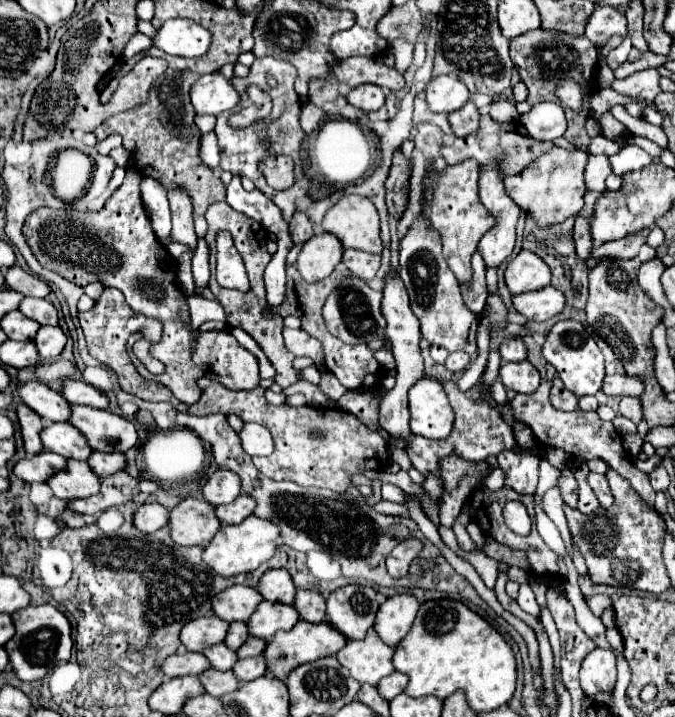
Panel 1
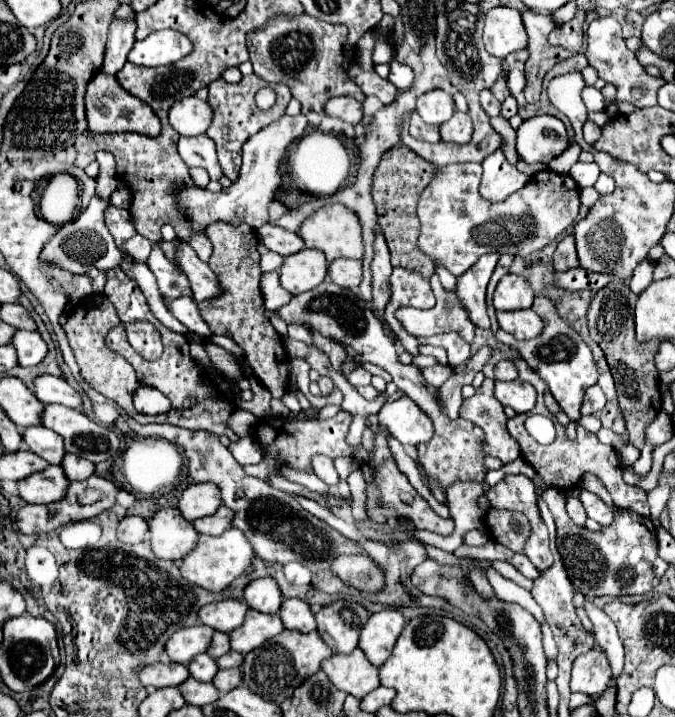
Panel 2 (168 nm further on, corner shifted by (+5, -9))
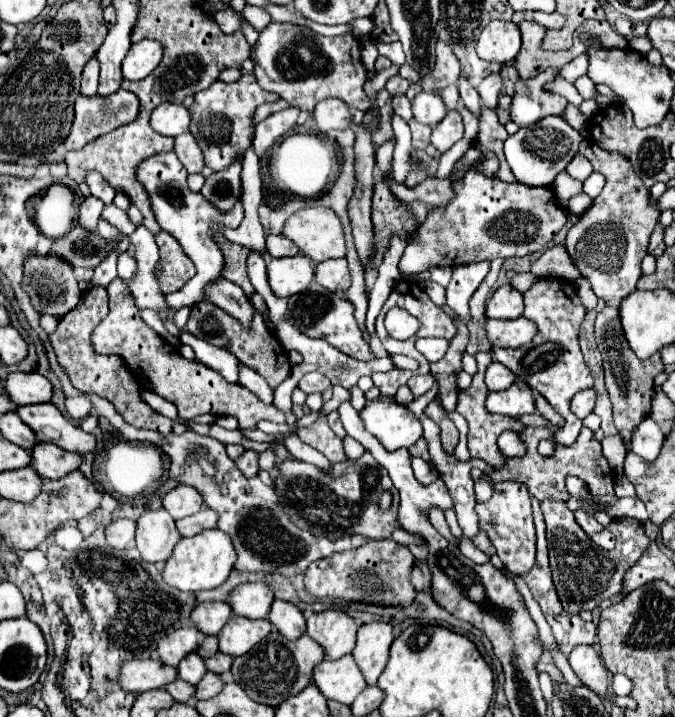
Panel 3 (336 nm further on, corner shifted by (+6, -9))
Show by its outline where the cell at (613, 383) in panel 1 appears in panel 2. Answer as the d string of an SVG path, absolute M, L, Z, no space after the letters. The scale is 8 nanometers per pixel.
M595 384L595 386L589 386L589 388L585 390L585 396L583 396L581 414L583 414L583 416L597 414L603 406L605 406L605 394L601 392L601 388L599 388L597 384Z

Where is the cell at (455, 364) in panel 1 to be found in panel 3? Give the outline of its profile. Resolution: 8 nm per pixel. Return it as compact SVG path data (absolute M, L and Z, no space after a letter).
M422 374L422 376L414 376L414 378L408 380L408 386L410 386L414 396L420 396L420 394L428 392L432 388L432 384L434 384L434 376L432 374Z

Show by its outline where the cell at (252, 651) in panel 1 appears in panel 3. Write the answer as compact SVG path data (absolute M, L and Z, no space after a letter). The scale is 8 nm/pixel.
M218 652L218 654L214 654L212 658L206 660L206 668L208 668L210 672L216 672L216 674L228 672L228 670L230 670L230 664L232 664L232 656L228 656L228 654L224 654L224 652Z

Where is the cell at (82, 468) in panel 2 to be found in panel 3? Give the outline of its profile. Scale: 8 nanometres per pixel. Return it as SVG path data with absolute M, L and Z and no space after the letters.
M36 444L32 448L32 466L36 466L36 472L42 478L48 480L60 480L68 472L78 470L82 464L82 456L76 452L64 452L62 448L56 448L56 444Z

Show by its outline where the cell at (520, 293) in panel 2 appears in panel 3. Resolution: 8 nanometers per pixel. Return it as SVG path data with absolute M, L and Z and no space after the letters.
M510 284L500 286L486 304L486 316L498 320L518 318L522 316L522 310L524 310L524 296L516 292L516 288L512 288Z

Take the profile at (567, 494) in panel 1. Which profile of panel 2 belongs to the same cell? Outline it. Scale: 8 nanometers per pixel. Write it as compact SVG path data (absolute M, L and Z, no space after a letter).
M567 498L567 514L569 514L569 518L571 518L577 526L585 526L587 512L585 512L583 504L581 504L577 498Z

